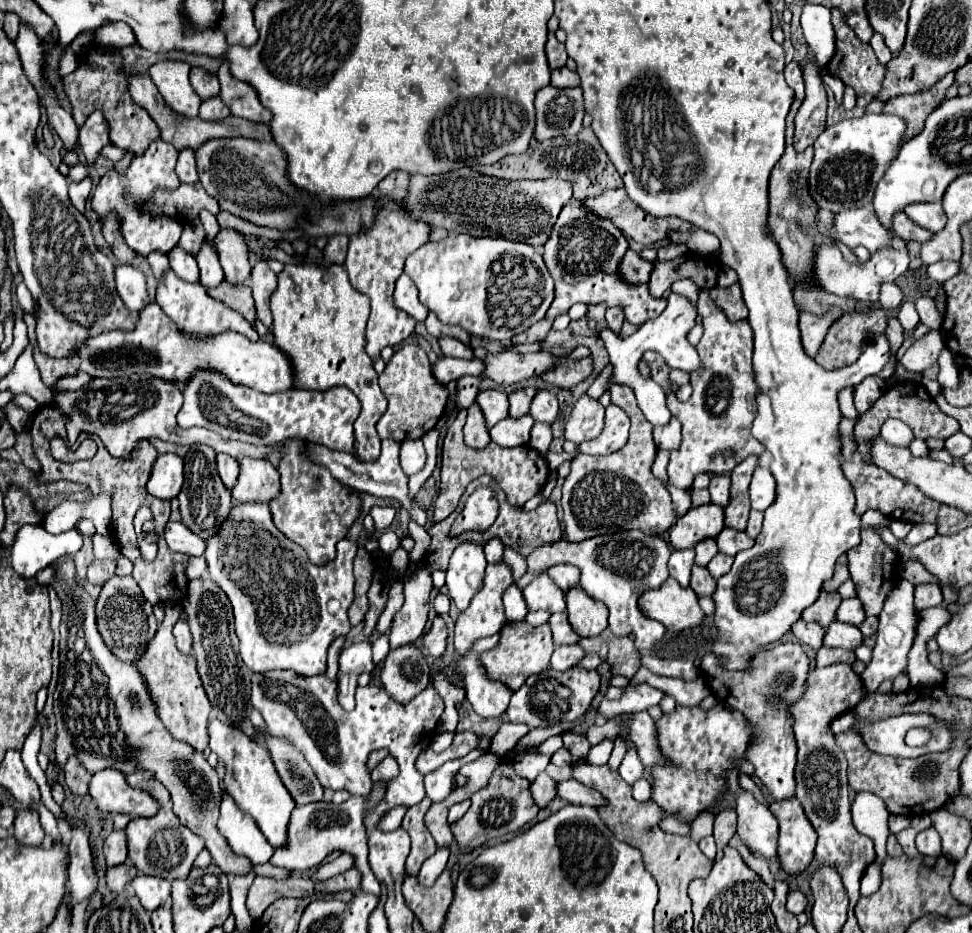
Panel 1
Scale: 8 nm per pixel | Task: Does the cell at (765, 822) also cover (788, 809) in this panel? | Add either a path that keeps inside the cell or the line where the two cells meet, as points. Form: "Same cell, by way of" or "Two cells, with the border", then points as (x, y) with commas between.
Two cells, with the border (770, 807), (771, 812), (773, 812), (775, 818), (779, 821), (777, 846), (778, 857)

